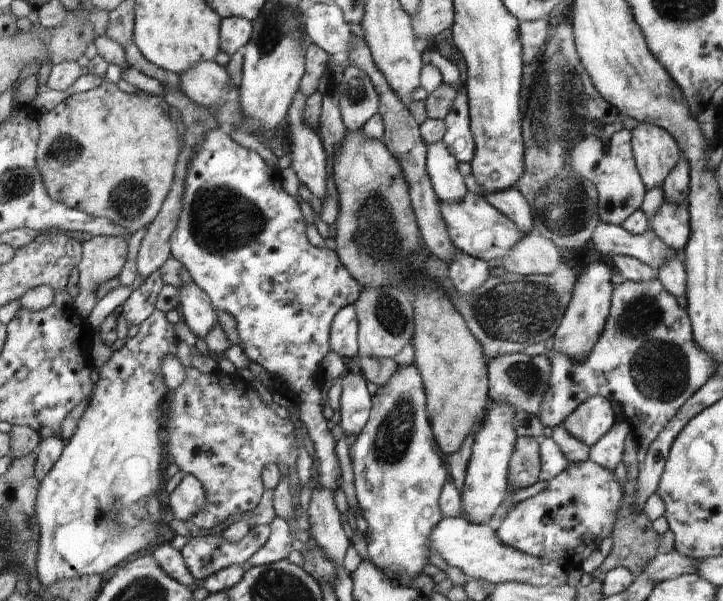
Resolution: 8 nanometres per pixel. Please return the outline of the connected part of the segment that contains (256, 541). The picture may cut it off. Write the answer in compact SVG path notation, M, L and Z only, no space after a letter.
M254 525L251 527L249 532L239 541L231 544L221 538L221 536L189 536L189 541L180 551L184 564L188 567L190 574L194 576L196 582L200 584L206 577L211 574L216 574L220 570L229 566L239 566L238 564L244 564L247 560L257 551L266 544L270 536L271 528L270 525Z

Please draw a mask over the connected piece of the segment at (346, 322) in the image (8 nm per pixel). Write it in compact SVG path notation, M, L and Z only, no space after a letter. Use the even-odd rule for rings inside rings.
M352 303L342 308L333 320L330 328L330 351L346 358L354 358L360 354L357 337L358 315Z

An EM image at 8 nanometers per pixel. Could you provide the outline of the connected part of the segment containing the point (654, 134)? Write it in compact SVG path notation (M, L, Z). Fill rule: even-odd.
M648 122L639 123L631 132L633 155L642 184L650 190L662 187L681 160L678 141L665 128Z

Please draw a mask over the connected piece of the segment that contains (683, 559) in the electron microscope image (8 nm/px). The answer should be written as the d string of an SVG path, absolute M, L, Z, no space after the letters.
M676 551L668 554L658 552L646 564L643 574L658 583L666 579L678 578L678 576L685 574L696 574L698 572L698 564L700 564L699 560L684 556Z

